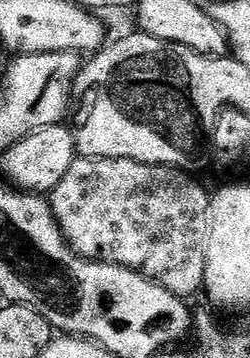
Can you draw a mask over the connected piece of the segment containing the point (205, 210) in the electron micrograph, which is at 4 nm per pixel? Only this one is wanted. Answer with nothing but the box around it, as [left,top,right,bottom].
[48,157,210,301]

